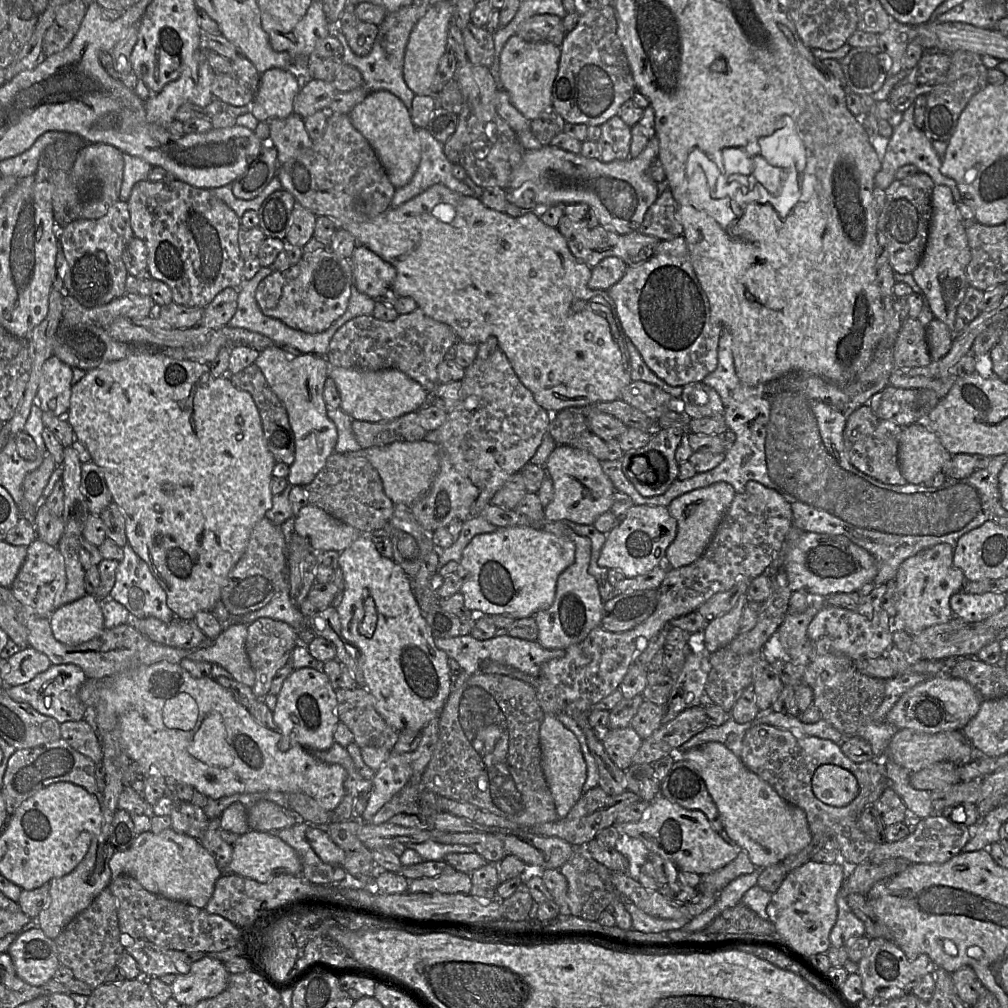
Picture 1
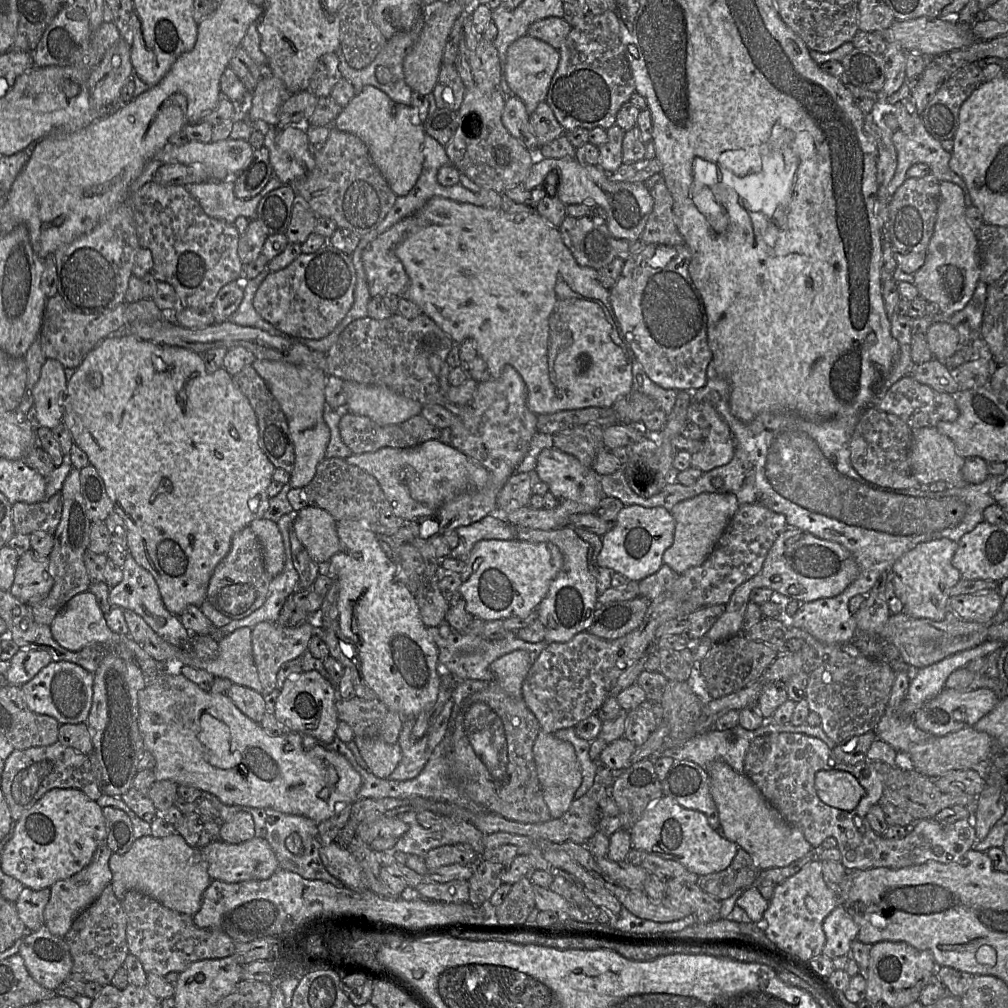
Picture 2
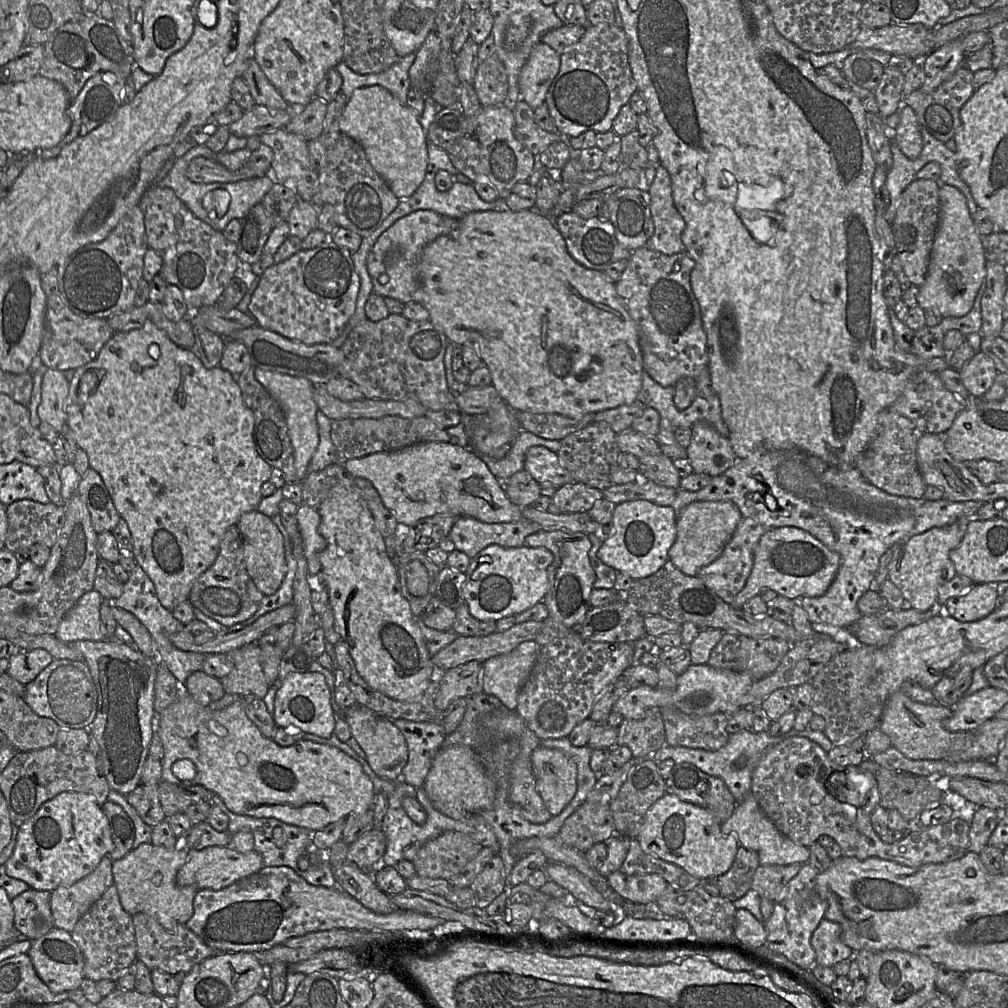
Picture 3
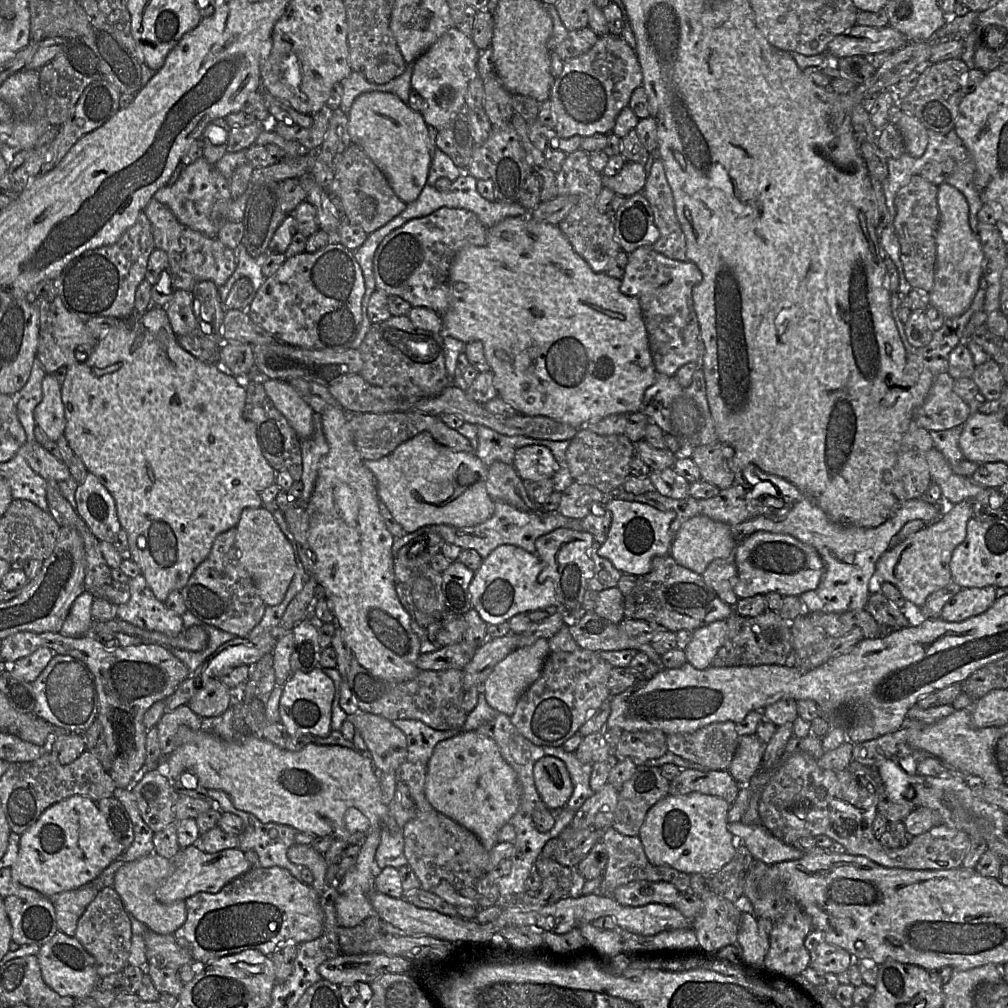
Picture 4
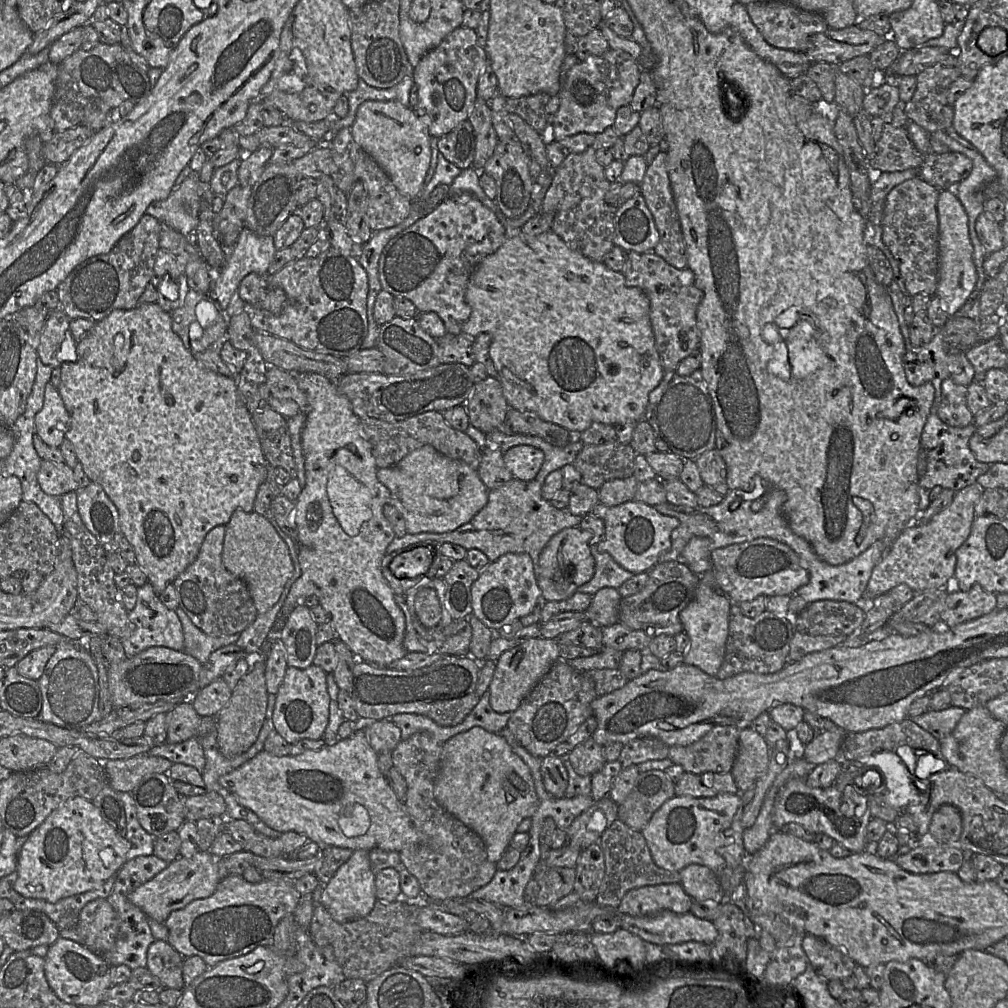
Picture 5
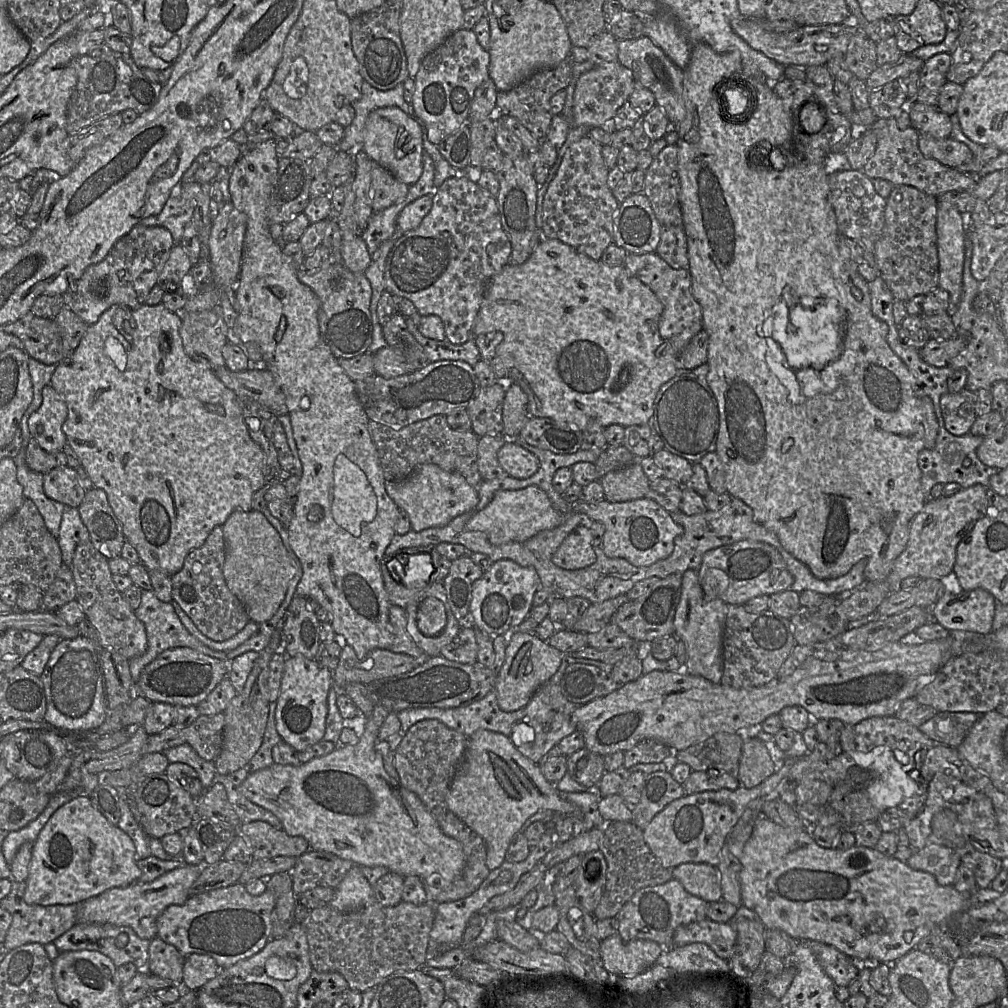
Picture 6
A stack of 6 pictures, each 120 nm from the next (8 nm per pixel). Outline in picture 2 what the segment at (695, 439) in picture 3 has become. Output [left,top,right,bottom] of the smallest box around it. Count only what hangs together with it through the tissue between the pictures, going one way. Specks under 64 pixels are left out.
[687,401,735,472]

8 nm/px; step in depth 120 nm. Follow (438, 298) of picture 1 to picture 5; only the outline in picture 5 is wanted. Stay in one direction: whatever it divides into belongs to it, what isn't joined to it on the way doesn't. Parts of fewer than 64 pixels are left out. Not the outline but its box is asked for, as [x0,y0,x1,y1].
[460,230,665,435]

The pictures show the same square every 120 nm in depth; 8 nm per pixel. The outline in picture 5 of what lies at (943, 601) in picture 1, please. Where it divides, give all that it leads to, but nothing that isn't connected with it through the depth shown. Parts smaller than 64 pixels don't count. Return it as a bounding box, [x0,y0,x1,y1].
[862,484,982,608]

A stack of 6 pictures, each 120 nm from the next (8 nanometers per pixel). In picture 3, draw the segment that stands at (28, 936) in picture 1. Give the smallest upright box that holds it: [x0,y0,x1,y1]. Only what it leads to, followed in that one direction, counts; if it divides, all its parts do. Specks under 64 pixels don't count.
[27,927,85,992]

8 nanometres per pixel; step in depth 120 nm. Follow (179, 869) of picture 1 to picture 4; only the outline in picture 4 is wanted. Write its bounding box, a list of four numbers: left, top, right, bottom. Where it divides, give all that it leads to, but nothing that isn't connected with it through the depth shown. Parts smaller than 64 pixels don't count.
[113,853,186,934]

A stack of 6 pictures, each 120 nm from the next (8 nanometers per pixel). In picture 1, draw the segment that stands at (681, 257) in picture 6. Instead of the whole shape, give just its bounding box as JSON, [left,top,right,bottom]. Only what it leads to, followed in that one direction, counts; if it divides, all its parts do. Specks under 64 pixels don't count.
[638,189,683,241]

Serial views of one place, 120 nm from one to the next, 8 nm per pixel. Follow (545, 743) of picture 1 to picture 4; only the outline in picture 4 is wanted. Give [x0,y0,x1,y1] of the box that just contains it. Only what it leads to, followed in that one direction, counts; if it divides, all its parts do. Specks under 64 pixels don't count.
[533,756,573,811]

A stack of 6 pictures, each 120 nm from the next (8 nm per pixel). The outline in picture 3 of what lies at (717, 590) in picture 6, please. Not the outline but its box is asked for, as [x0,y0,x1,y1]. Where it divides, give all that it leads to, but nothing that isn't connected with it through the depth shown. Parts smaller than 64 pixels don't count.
[730,526,839,609]

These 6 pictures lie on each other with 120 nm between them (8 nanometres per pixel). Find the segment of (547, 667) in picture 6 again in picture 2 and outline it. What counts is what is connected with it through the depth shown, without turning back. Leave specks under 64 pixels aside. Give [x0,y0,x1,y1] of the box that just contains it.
[490,650,531,698]

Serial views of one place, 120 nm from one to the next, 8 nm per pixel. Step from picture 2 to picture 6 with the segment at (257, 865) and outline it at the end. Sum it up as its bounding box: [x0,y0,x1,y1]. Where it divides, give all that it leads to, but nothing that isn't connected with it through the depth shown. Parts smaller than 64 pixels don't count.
[77,865,203,939]

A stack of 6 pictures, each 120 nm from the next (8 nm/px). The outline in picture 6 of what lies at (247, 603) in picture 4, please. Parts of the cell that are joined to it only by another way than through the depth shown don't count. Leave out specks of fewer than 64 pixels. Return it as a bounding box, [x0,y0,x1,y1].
[171,526,250,641]

